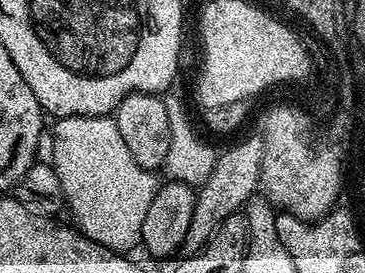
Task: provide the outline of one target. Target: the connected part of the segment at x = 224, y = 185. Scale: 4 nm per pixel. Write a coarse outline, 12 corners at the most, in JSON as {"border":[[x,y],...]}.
{"border":[[265,142],[217,153],[196,190],[183,249],[198,253],[244,210],[261,180]]}

